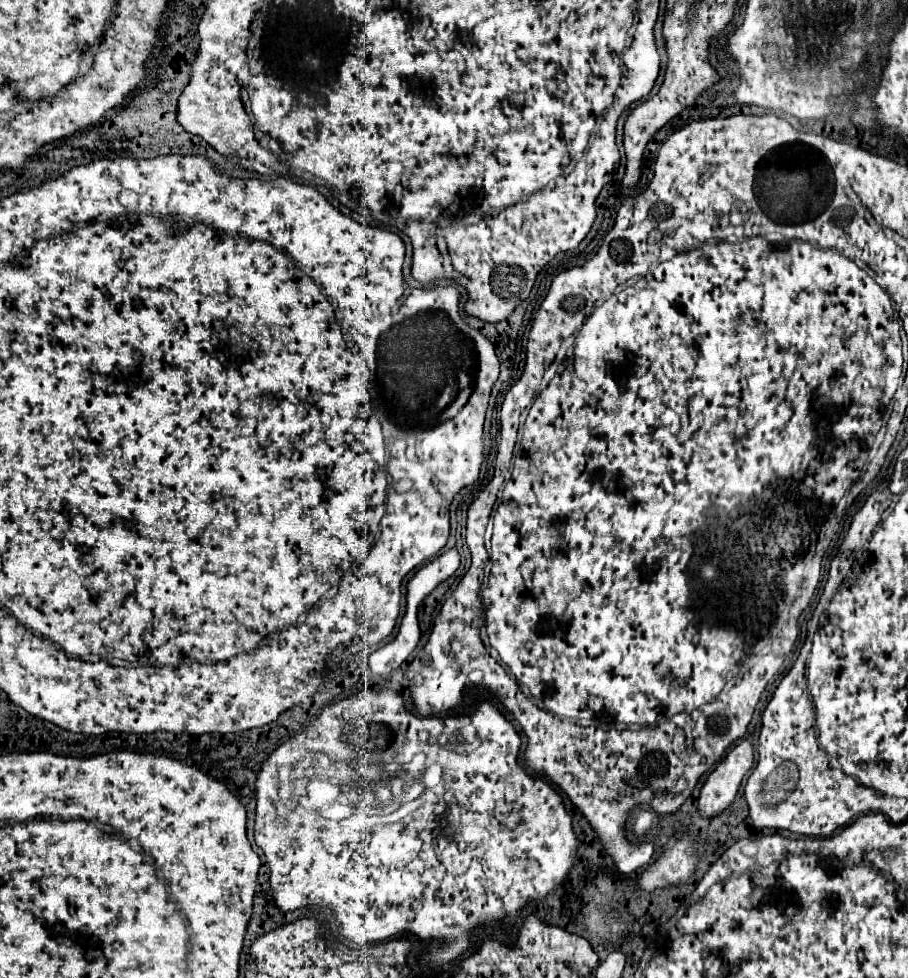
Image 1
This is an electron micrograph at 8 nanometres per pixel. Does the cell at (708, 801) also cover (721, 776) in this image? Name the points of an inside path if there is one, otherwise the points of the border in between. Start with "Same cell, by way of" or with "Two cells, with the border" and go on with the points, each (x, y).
Same cell, by way of (711, 793)

